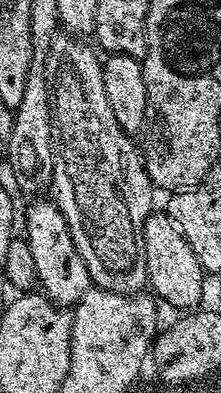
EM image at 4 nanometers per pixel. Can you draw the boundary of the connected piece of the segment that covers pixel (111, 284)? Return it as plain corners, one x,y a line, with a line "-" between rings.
59,32
51,39
47,59
46,74
49,77
50,107
53,113
52,197
72,231
76,251
80,251
80,259
84,259
84,267
88,267
91,282
99,289
133,295
143,292
148,285
144,223
155,208
156,189
150,183
147,162
142,161
134,146
135,138
122,130
120,123
116,123
116,115
112,115
108,95
104,95
99,50
93,44
85,45
82,41
85,40
81,36

